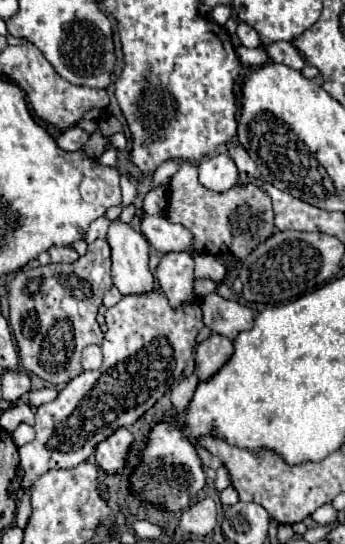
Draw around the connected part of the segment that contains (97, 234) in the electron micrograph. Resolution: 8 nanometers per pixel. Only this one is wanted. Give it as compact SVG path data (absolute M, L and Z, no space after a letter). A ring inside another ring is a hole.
M102 216L102 218L98 218L98 220L94 220L94 222L88 226L86 234L84 234L84 240L86 240L86 244L92 244L96 238L106 238L108 224L110 224L110 220L106 220L104 216Z

